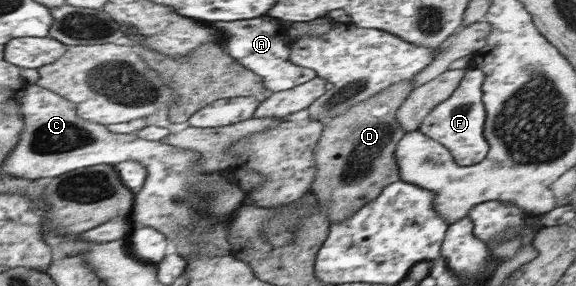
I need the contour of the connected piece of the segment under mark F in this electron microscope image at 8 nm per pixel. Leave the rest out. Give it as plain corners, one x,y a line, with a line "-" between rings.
471,66
466,69
454,93
436,105
422,121
418,131
448,148
449,155
454,164
461,167
477,165
486,158
489,151
489,143
484,137
483,131
486,123
486,110
483,102
482,84
485,81
484,72
480,67

